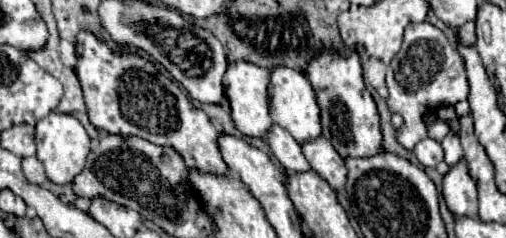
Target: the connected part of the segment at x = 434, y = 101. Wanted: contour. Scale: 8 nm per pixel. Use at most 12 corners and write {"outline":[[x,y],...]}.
{"outline":[[411,23],[387,67],[387,107],[405,149],[423,117],[465,101],[461,55],[435,25]]}

